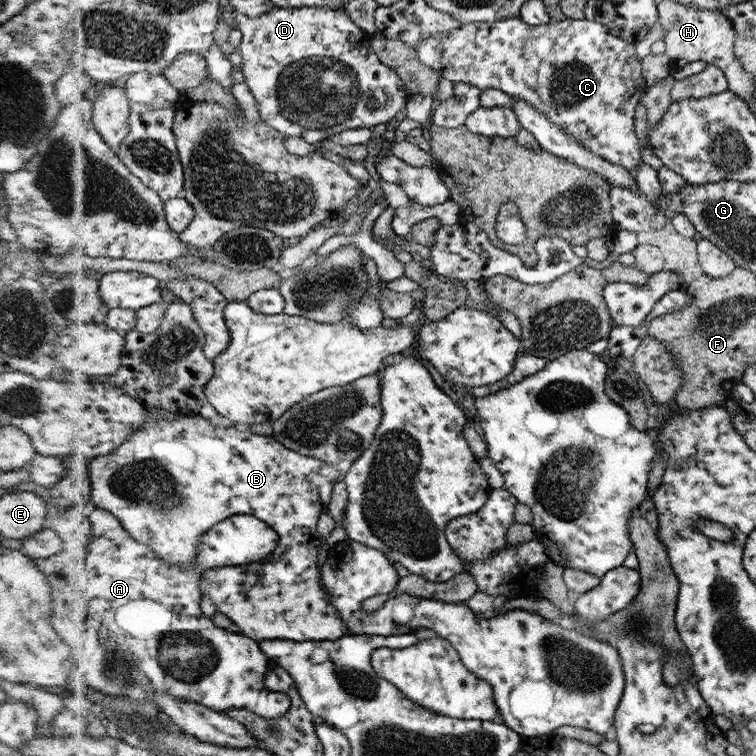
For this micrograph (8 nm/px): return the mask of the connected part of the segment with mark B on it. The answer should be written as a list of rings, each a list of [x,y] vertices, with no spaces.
[[[183,414],[176,420],[148,420],[144,427],[128,439],[116,452],[108,456],[99,456],[92,460],[90,465],[91,477],[93,482],[92,498],[96,506],[105,508],[115,515],[125,524],[126,530],[132,533],[136,540],[149,544],[163,559],[166,559],[174,566],[193,567],[197,563],[197,556],[201,550],[201,540],[204,539],[206,532],[223,520],[232,518],[236,515],[257,516],[260,520],[265,520],[273,526],[281,536],[279,547],[267,559],[256,561],[249,565],[240,566],[217,566],[208,569],[202,579],[202,590],[205,596],[214,600],[219,606],[219,610],[233,618],[238,624],[241,632],[250,638],[258,640],[296,640],[296,641],[322,641],[337,640],[347,635],[349,628],[345,620],[342,620],[341,613],[333,605],[331,596],[322,582],[322,567],[318,564],[320,554],[322,554],[322,539],[320,535],[319,522],[331,502],[333,488],[340,478],[340,473],[332,464],[320,460],[315,456],[304,456],[301,452],[288,448],[282,441],[275,437],[260,436],[254,434],[247,426],[233,424],[229,421],[220,420],[216,422],[202,415]]]

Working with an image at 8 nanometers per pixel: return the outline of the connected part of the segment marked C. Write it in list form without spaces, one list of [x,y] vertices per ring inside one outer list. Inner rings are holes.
[[[520,16],[510,17],[494,22],[461,25],[450,32],[441,32],[421,40],[416,52],[420,62],[428,68],[435,68],[441,78],[453,83],[473,84],[482,91],[498,89],[533,104],[554,124],[561,126],[570,138],[590,149],[594,156],[621,165],[634,178],[638,176],[638,166],[643,161],[640,138],[636,133],[636,108],[648,86],[635,45],[620,36],[614,36],[606,25],[586,18],[574,20],[573,17],[566,17],[534,26]]]

